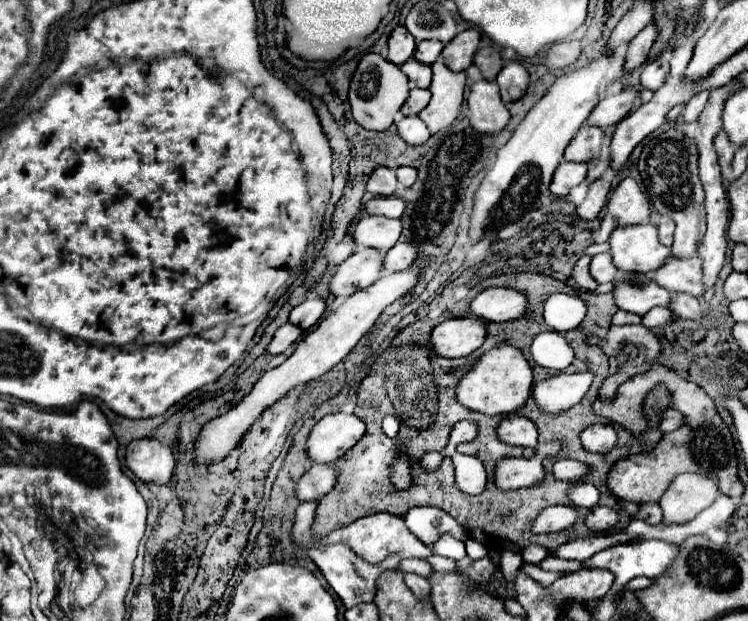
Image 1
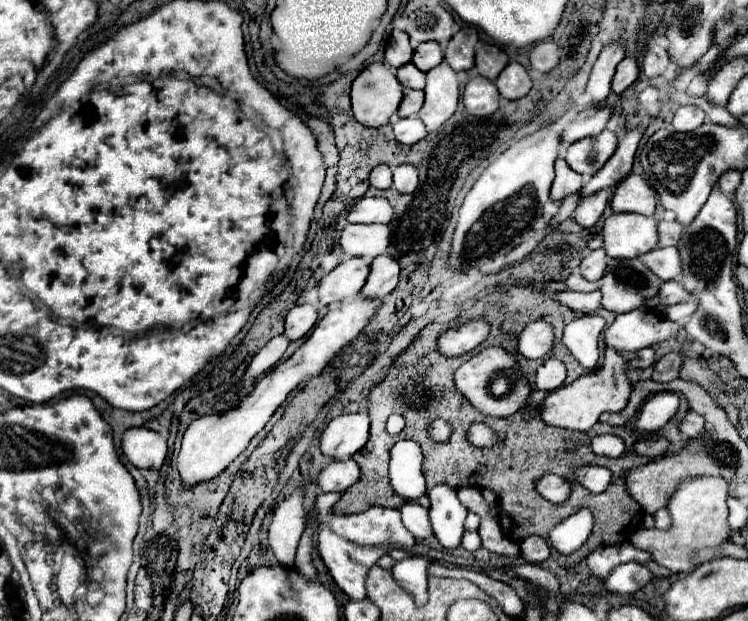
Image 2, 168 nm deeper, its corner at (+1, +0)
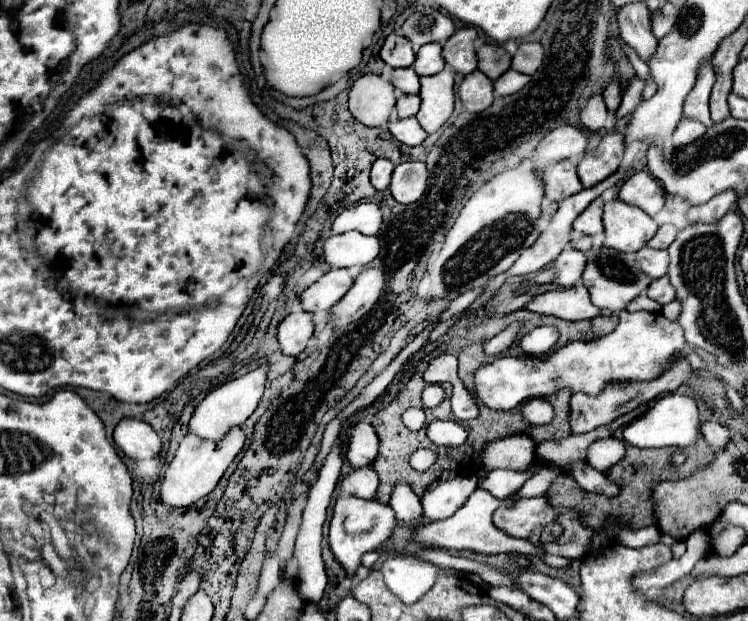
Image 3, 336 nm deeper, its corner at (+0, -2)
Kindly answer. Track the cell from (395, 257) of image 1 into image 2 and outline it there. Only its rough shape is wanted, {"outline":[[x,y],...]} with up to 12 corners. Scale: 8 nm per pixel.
{"outline":[[391,255],[375,257],[363,293],[385,297],[397,287],[401,267]]}

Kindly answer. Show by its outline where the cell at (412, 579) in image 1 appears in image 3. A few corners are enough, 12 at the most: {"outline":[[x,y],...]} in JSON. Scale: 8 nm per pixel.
{"outline":[[416,557],[382,563],[386,587],[404,603],[420,599],[438,565]]}

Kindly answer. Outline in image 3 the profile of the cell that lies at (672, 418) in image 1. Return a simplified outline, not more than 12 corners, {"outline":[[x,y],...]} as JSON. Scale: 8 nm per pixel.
{"outline":[[718,421],[702,425],[702,435],[716,451],[728,447],[730,429]]}

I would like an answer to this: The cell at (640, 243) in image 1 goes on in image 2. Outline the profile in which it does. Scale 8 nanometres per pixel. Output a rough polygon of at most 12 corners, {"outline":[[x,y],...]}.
{"outline":[[613,213],[603,249],[635,259],[657,247],[653,217]]}

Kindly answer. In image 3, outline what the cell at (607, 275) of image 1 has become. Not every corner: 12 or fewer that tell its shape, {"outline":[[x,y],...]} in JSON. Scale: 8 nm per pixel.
{"outline":[[566,249],[552,261],[552,283],[572,287],[586,267],[584,253]]}

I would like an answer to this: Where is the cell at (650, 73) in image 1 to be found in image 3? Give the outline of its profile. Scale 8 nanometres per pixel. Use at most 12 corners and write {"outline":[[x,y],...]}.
{"outline":[[644,1],[616,11],[620,37],[648,61],[658,43]]}

